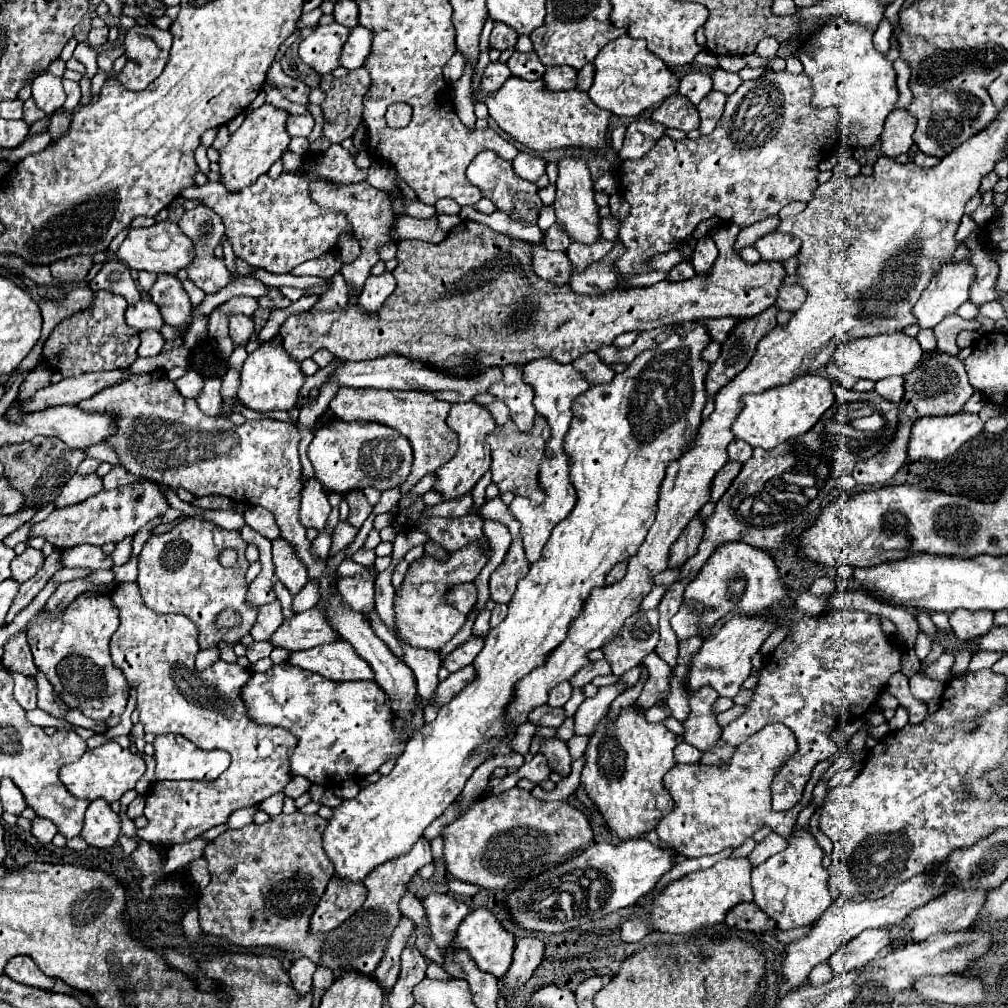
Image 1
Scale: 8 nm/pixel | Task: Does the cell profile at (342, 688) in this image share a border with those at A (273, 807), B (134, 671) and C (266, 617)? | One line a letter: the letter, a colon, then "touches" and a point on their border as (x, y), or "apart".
A: apart
B: touches (267, 725)
C: apart

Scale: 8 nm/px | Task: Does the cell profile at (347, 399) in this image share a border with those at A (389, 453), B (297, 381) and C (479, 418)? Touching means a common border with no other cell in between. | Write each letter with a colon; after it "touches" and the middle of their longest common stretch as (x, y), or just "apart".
A: touches (395, 431)
B: apart
C: touches (452, 432)

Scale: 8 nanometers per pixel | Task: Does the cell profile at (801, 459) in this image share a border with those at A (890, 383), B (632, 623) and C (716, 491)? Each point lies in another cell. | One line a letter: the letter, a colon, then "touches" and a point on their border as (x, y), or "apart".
A: touches (885, 398)
B: touches (658, 629)
C: touches (729, 484)

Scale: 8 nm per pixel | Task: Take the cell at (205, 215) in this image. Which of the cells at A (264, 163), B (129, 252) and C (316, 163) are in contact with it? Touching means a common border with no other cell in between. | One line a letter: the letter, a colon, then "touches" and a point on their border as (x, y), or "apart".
A: apart
B: touches (190, 240)
C: touches (219, 215)

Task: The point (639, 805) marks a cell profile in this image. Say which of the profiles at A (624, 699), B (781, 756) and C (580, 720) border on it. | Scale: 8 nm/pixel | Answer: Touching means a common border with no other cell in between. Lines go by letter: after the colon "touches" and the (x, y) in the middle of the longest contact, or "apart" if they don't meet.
A: touches (619, 713)
B: touches (671, 798)
C: touches (596, 725)

